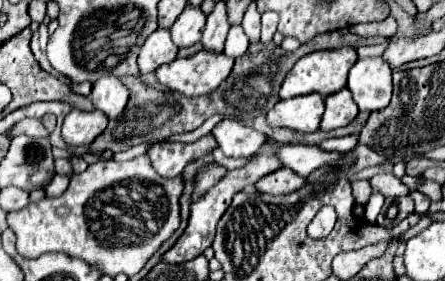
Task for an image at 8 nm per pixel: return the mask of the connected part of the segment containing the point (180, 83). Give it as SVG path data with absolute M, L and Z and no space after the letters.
M200 51L186 59L174 59L154 71L160 85L170 91L180 91L186 97L202 97L210 95L218 89L218 85L230 75L232 59L224 53L212 55L208 51Z

